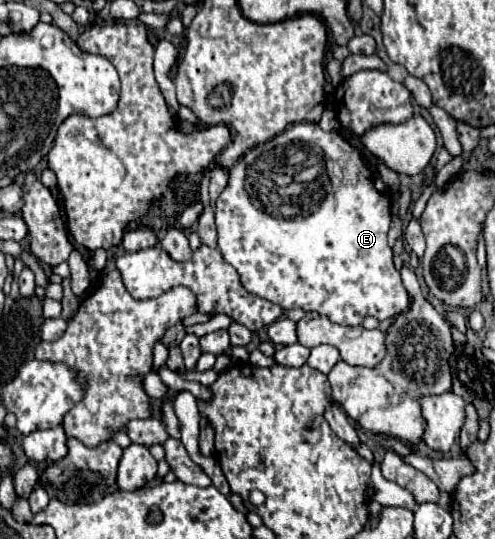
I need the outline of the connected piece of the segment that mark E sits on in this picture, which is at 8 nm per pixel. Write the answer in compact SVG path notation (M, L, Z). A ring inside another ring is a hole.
M297 123L293 127L299 127L299 133L295 137L289 127L289 139L317 143L317 147L325 147L325 155L333 155L333 159L337 159L333 199L329 199L317 215L309 215L309 219L273 219L273 215L265 215L265 211L257 211L257 207L249 203L249 195L245 195L245 171L249 171L249 163L253 163L253 159L249 159L249 155L241 157L239 163L231 167L229 183L215 203L219 251L223 253L223 259L237 269L241 283L249 293L277 303L283 309L317 311L339 325L361 325L365 317L383 321L401 313L409 307L411 295L401 283L399 271L393 265L393 251L387 243L391 225L391 199L388 194L391 193L377 175L371 175L361 159L361 153L341 135L335 131L325 133L317 123Z

